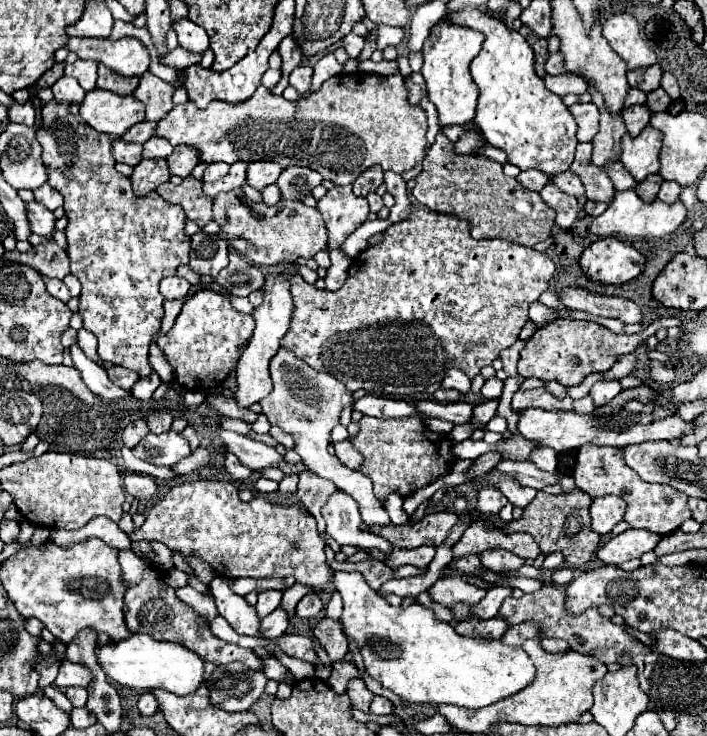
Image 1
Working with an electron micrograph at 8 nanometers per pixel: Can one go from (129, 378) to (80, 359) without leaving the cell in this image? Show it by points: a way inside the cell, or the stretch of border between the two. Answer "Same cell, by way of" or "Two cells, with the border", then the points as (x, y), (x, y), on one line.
Two cells, with the border (107, 371), (110, 380), (114, 384), (116, 384), (116, 386), (119, 386), (124, 390), (130, 391)

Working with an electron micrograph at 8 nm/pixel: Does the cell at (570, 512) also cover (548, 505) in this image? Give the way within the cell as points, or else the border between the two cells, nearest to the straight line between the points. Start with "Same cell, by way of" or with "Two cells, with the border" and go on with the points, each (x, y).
Same cell, by way of (559, 503)

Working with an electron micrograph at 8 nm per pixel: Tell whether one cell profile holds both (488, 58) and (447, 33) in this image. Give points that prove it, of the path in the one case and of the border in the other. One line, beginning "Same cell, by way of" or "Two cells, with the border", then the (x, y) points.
Two cells, with the border (442, 20), (477, 30), (485, 36), (480, 53), (473, 59), (469, 67), (474, 82), (476, 82), (480, 89), (474, 126)

